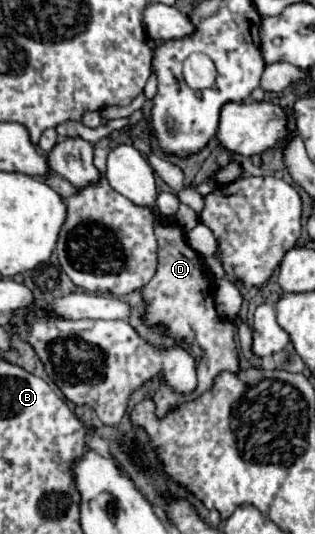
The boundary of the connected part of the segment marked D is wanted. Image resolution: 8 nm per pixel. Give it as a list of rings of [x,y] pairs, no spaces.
[[[156,221],[156,239],[158,239],[158,271],[156,275],[142,287],[142,301],[144,301],[144,323],[148,327],[154,327],[154,319],[160,321],[160,315],[164,311],[176,311],[176,307],[184,309],[184,315],[192,327],[194,341],[200,347],[202,355],[196,355],[198,367],[198,387],[192,393],[176,393],[172,391],[164,381],[154,393],[156,413],[158,417],[164,417],[166,411],[182,401],[194,399],[210,389],[214,377],[220,371],[238,371],[238,349],[234,343],[234,329],[236,325],[218,315],[216,303],[214,303],[214,281],[204,271],[204,259],[186,243],[184,231],[178,225],[170,225],[166,221]]]

